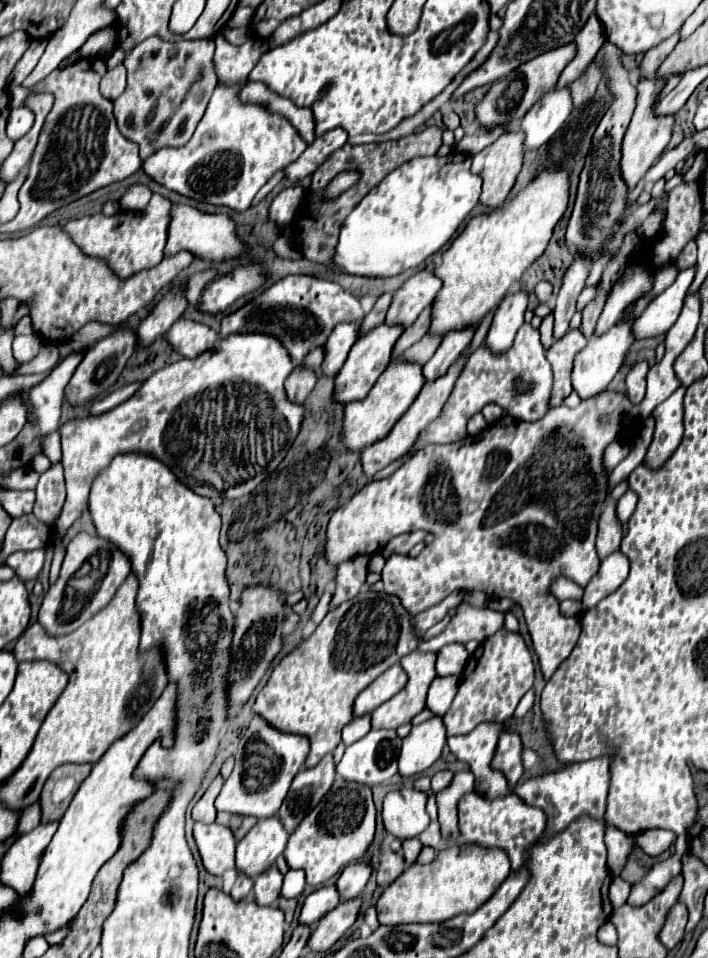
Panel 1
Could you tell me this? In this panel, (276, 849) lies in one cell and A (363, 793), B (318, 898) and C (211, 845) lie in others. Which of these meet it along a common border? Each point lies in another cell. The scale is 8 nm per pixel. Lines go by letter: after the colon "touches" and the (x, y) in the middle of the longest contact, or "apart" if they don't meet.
A: touches (285, 845)
B: apart
C: touches (234, 855)

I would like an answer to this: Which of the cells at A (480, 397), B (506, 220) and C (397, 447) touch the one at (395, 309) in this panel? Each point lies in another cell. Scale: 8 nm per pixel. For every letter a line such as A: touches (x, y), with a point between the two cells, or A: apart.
A: apart
B: touches (441, 287)
C: apart

